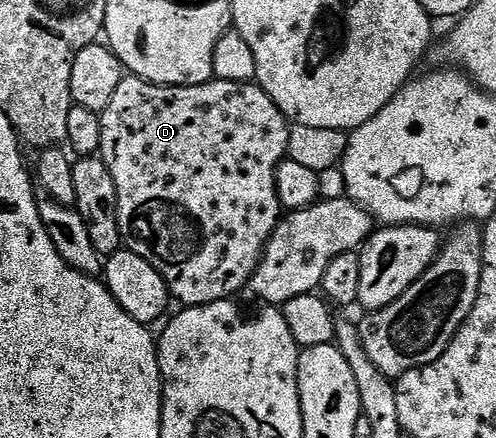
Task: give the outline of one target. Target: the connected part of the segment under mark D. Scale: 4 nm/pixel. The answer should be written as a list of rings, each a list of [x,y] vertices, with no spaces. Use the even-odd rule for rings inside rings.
[[[122,77],[111,104],[101,115],[101,148],[99,157],[111,172],[117,193],[117,227],[121,230],[121,241],[131,252],[143,256],[165,277],[169,293],[181,301],[182,307],[202,306],[220,302],[233,296],[236,290],[245,290],[249,279],[257,270],[261,253],[265,250],[273,230],[283,217],[283,207],[274,186],[274,174],[277,166],[288,155],[290,123],[285,114],[267,96],[267,92],[253,82],[204,82],[194,86],[156,86],[154,82],[144,82],[141,78]]]

